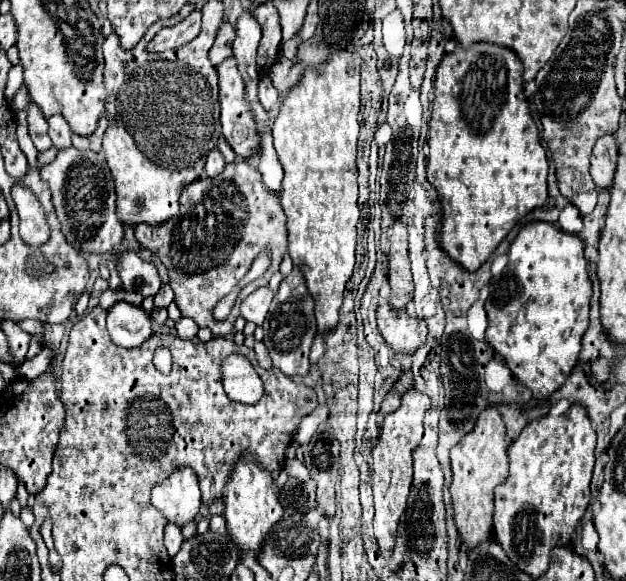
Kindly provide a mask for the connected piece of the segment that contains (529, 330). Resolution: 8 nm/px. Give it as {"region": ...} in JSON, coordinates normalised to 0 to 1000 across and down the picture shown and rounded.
{"region":[[[843,384],[831,394],[812,432],[812,456],[799,480],[783,494],[783,508],[773,522],[780,542],[776,590],[792,611],[805,618],[818,645],[850,673],[853,687],[872,687],[901,663],[914,635],[923,625],[930,601],[930,577],[939,566],[946,487],[939,477],[939,449],[933,446],[933,418],[920,404],[898,401],[879,384]]]}

